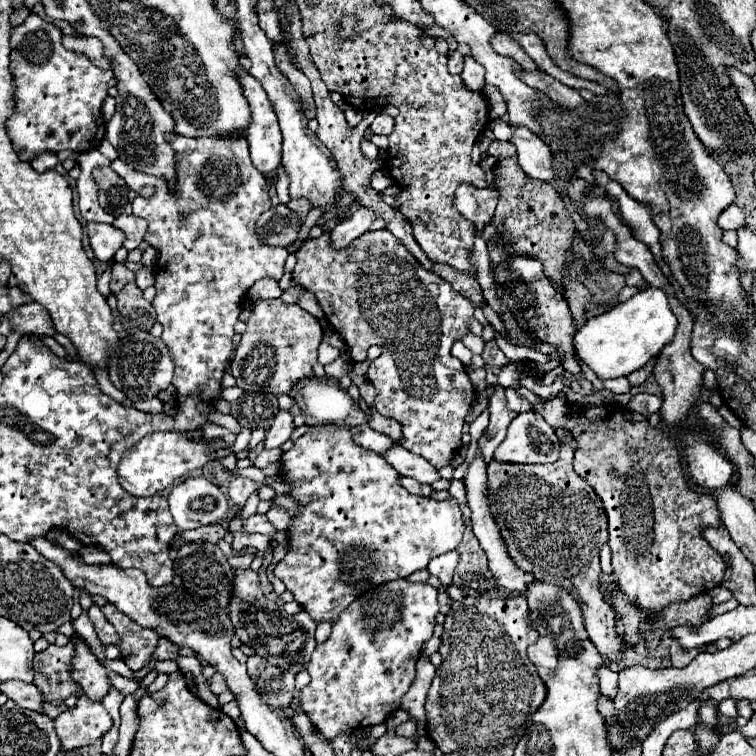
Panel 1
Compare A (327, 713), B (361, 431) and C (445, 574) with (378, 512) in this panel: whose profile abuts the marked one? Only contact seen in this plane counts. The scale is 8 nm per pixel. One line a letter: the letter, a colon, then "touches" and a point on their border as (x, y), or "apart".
A: touches (365, 591)
B: touches (362, 446)
C: touches (439, 555)

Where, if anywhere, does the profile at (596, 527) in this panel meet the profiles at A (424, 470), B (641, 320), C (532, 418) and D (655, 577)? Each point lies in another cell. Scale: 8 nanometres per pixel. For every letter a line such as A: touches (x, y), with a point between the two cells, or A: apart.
A: apart
B: apart
C: touches (529, 463)
D: touches (594, 491)

